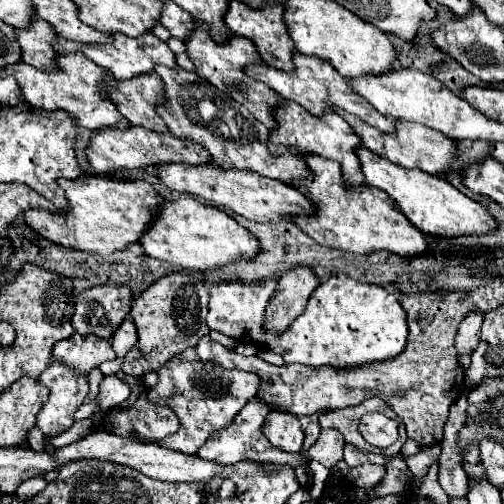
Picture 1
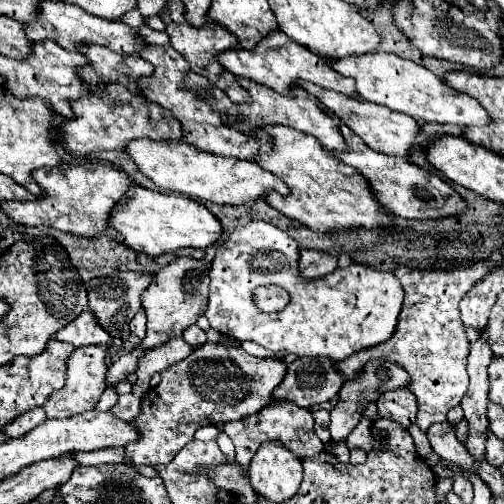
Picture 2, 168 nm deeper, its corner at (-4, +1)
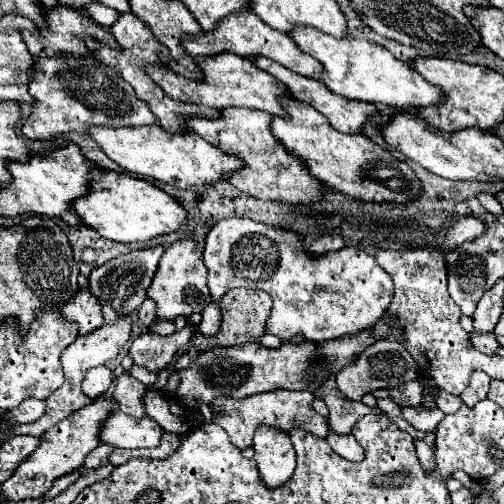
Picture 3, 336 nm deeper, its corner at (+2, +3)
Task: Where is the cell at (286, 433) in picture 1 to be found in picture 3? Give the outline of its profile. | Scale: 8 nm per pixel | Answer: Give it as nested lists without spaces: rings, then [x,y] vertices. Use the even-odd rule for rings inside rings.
[[[276,389],[276,391],[268,391],[268,393],[258,393],[258,395],[252,395],[246,399],[216,399],[212,405],[212,415],[214,415],[214,423],[224,427],[232,445],[238,449],[246,449],[252,445],[252,437],[254,437],[254,431],[258,425],[276,427],[286,433],[292,433],[296,427],[304,427],[306,431],[312,431],[312,435],[316,435],[316,439],[326,437],[328,421],[312,409],[312,401],[314,401],[314,395],[310,391]]]

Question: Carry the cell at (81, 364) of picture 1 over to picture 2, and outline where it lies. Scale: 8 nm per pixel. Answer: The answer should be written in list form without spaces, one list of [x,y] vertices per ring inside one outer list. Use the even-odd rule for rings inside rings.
[[[84,309],[70,325],[62,327],[56,335],[58,341],[70,343],[74,347],[86,347],[86,345],[108,345],[112,337],[98,325],[98,319],[90,309]]]

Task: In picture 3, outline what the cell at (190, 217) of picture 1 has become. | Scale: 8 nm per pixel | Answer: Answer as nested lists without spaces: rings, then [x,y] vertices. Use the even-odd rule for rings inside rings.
[[[98,167],[92,171],[92,189],[88,197],[76,199],[72,207],[86,225],[118,243],[144,243],[160,235],[176,233],[188,223],[188,211],[156,185],[146,179],[134,179],[128,173],[114,173]]]

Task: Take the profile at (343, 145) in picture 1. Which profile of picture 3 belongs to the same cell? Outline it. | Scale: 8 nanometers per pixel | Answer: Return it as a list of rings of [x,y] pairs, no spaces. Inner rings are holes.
[[[222,53],[218,57],[204,57],[196,59],[198,67],[204,71],[204,83],[190,81],[181,75],[174,75],[172,71],[160,71],[156,67],[148,69],[148,75],[166,91],[167,95],[182,103],[196,103],[196,105],[208,105],[216,109],[226,107],[248,107],[248,109],[260,109],[270,115],[284,117],[282,99],[292,97],[290,91],[282,87],[280,81],[276,81],[270,73],[258,69],[252,61],[238,57],[234,53]]]

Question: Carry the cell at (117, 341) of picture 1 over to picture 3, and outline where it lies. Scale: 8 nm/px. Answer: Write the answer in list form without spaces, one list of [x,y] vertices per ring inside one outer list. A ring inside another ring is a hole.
[[[146,299],[146,301],[140,305],[140,309],[138,309],[138,321],[140,321],[142,325],[150,327],[150,323],[154,321],[154,301]]]

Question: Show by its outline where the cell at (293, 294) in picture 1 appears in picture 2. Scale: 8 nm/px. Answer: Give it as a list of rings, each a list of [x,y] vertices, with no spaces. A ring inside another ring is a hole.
[[[300,249],[300,273],[306,279],[322,277],[338,267],[338,255],[322,253],[318,249]]]

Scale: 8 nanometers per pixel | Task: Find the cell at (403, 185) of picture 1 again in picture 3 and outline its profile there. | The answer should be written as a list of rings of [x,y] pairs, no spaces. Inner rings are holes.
[[[286,99],[284,109],[290,115],[290,121],[274,117],[272,135],[284,143],[292,155],[298,155],[306,161],[310,173],[318,177],[326,187],[340,191],[348,197],[368,201],[368,203],[408,203],[416,199],[422,191],[420,179],[416,173],[400,159],[392,157],[388,149],[382,149],[364,135],[344,135],[336,131],[320,111],[300,103],[296,99]]]

